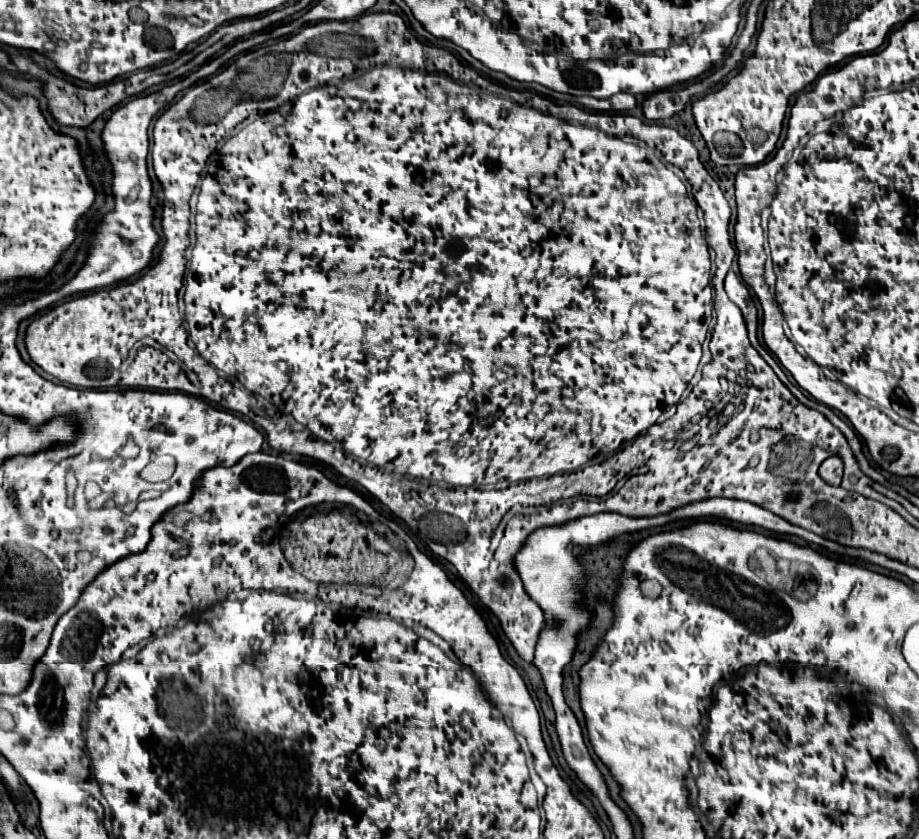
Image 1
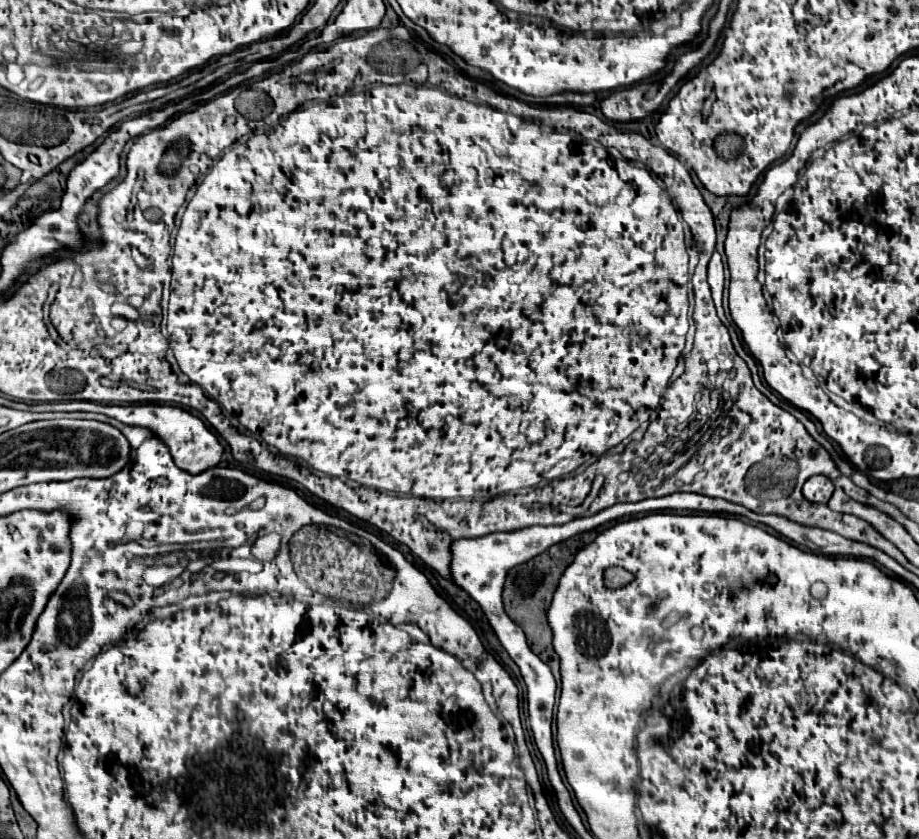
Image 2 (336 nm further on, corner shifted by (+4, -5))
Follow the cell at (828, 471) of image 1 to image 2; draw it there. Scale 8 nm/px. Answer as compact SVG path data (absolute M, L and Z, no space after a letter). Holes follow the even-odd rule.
M813 475L803 485L803 497L813 503L827 503L833 495L833 483L825 475Z

